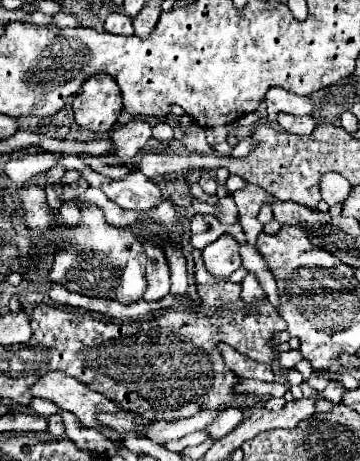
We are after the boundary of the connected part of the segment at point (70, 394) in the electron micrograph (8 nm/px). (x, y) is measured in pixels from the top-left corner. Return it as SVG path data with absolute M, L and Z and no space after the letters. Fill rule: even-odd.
M49 372L49 374L41 376L31 386L31 394L57 404L61 410L73 412L81 420L83 426L97 428L101 434L109 436L111 440L119 440L123 436L123 434L109 430L109 428L105 428L97 422L99 412L117 414L117 412L123 412L123 410L119 406L115 406L103 394L93 392L91 388L87 388L85 384L77 382L75 378L71 378L63 372Z

